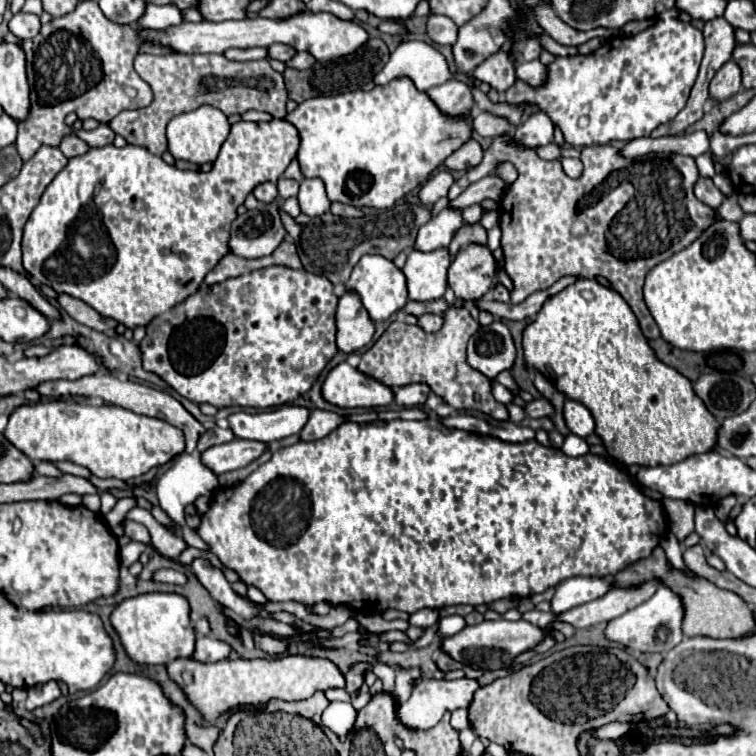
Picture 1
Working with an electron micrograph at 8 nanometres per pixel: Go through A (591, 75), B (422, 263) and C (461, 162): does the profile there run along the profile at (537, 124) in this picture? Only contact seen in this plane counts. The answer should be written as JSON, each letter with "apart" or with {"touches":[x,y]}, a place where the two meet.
{"A":{"touches":[548,117]},"B":"apart","C":"apart"}

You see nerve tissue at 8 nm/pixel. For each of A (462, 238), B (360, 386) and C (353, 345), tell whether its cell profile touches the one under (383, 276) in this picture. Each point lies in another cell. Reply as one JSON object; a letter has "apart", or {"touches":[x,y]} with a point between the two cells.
{"A":"apart","B":"apart","C":{"touches":[362,305]}}

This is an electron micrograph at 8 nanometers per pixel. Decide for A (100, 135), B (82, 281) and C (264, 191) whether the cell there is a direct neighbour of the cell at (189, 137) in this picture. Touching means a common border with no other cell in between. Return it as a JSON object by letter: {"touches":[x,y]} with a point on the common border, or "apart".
{"A":"apart","B":{"touches":[222,144]},"C":"apart"}

